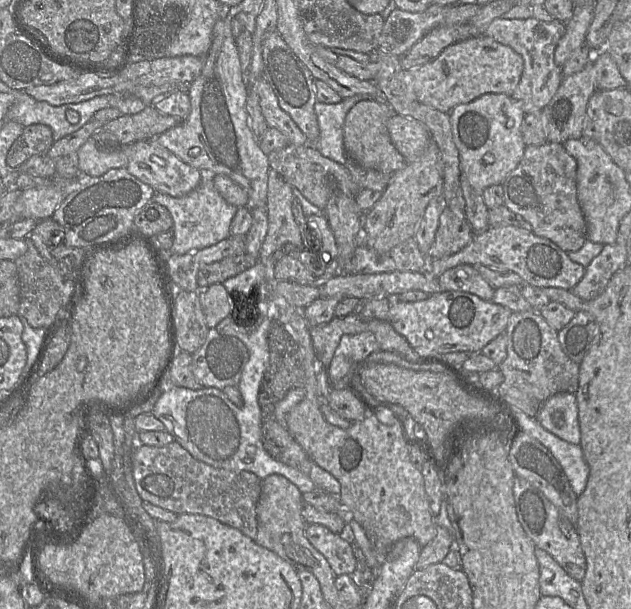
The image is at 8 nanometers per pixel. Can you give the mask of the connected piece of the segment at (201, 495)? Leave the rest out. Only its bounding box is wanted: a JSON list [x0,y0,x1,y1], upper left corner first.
[132,440,262,539]

